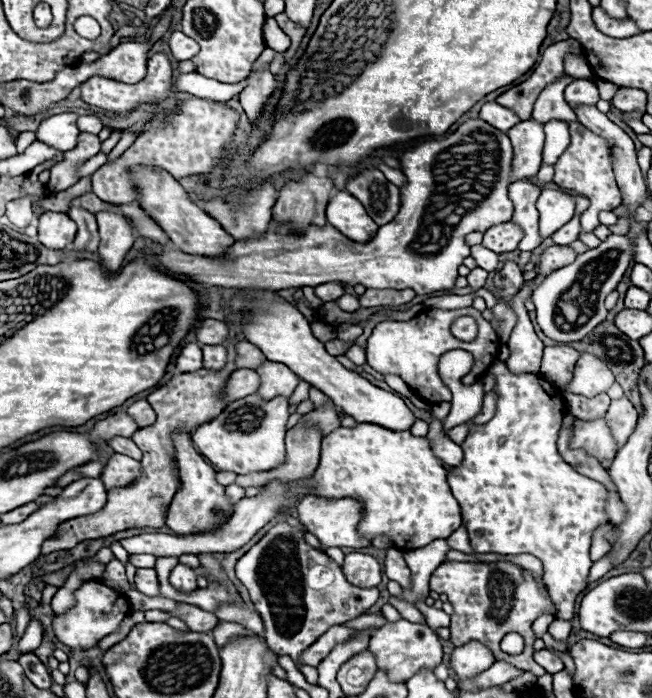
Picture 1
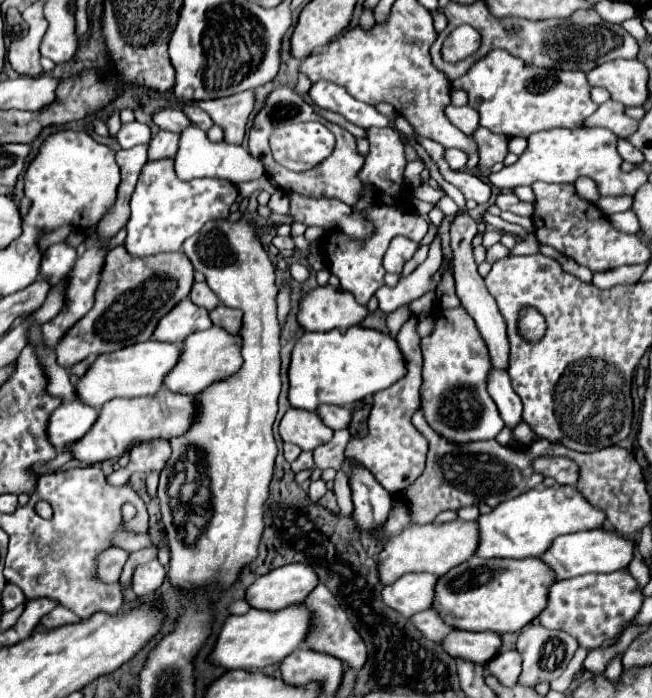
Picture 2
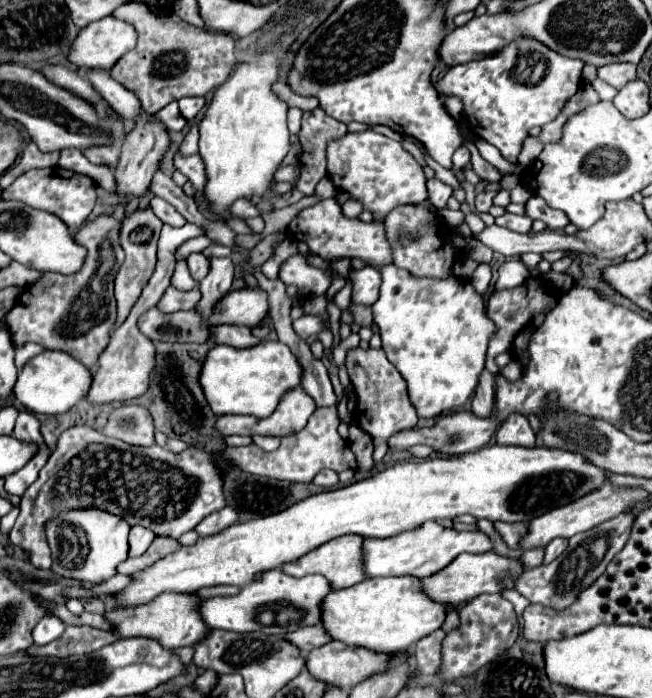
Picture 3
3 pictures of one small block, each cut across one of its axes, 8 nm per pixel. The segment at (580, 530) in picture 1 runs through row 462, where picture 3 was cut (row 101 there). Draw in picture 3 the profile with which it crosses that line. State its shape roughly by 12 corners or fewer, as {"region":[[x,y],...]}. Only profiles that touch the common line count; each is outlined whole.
{"region":[[520,38],[436,82],[516,162],[584,62]]}

